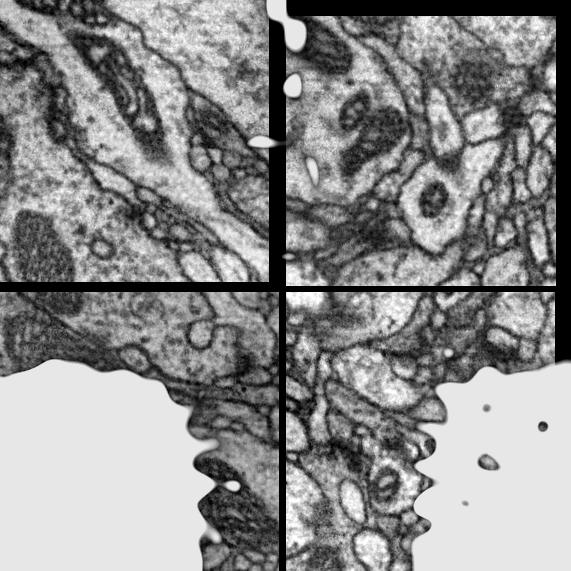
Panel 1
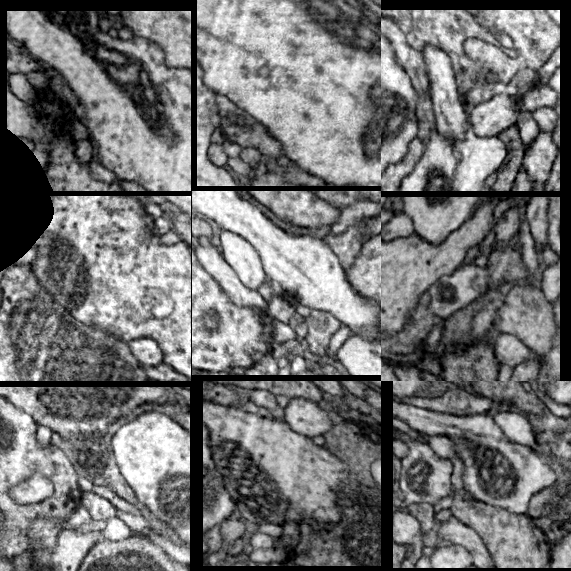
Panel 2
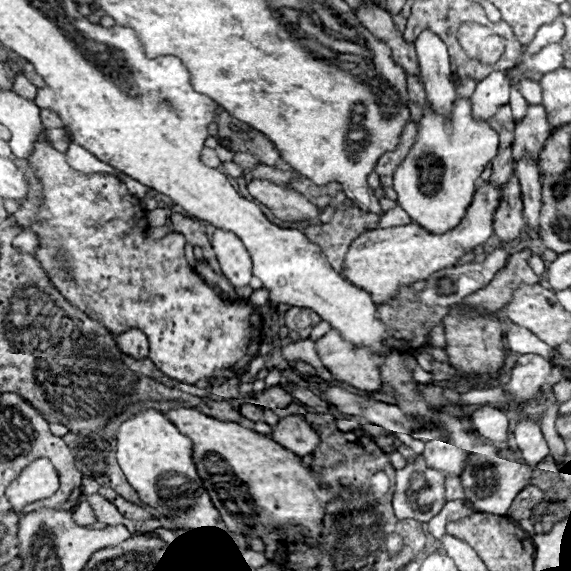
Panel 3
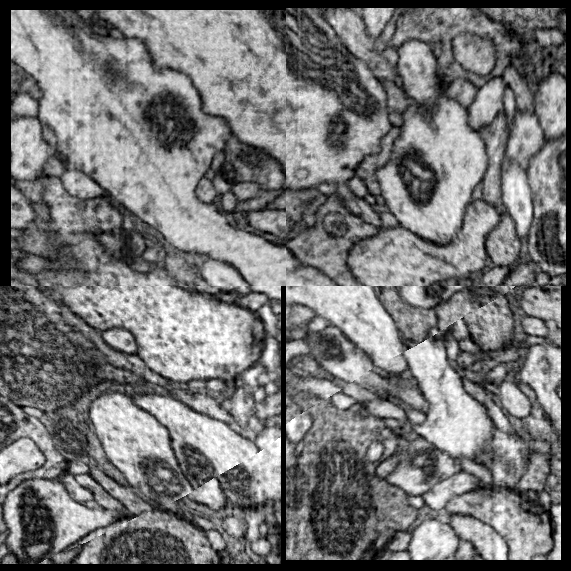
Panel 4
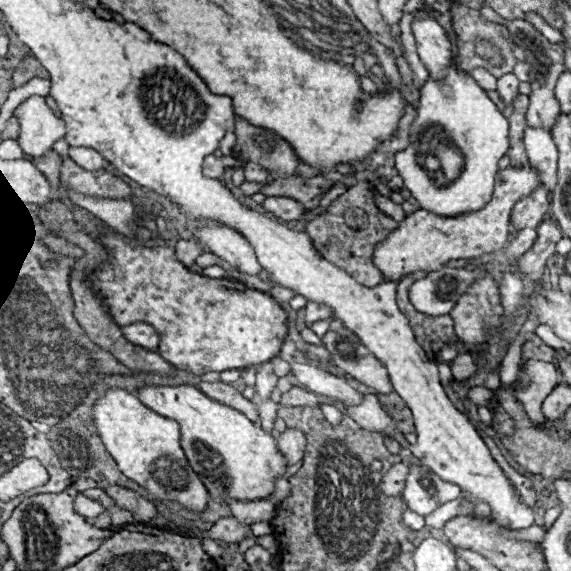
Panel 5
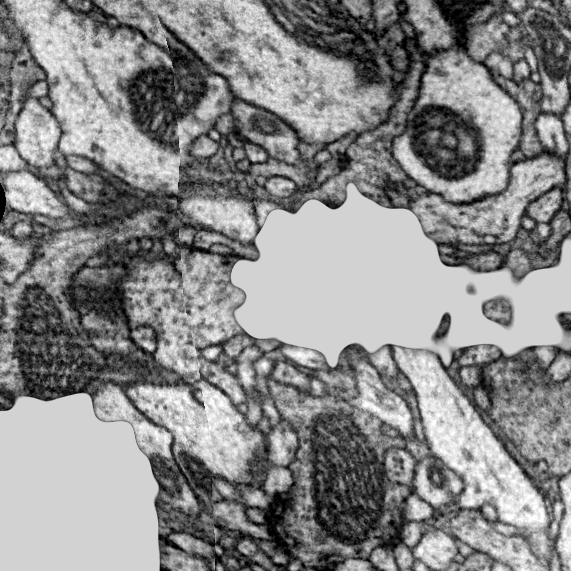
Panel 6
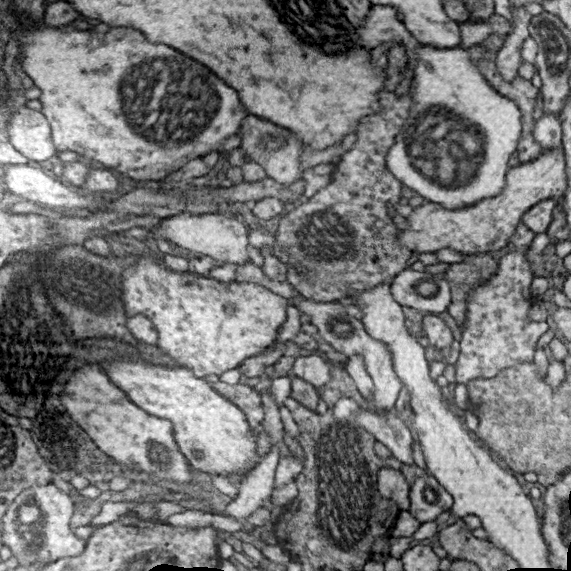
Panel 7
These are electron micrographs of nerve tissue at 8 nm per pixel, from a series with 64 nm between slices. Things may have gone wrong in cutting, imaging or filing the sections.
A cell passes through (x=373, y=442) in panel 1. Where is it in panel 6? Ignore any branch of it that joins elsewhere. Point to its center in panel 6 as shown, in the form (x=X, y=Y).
(x=435, y=484)

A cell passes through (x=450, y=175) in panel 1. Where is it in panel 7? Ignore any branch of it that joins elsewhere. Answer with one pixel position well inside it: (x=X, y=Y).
(x=446, y=83)

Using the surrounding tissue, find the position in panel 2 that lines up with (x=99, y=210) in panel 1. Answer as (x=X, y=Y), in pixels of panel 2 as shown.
(x=120, y=218)

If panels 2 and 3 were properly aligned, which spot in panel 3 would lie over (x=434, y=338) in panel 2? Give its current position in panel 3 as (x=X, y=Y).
(x=438, y=324)

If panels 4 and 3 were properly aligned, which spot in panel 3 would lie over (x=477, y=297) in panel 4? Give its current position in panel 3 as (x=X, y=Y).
(x=491, y=295)

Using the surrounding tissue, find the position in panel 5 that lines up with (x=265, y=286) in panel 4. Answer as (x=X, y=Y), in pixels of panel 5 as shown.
(x=288, y=284)

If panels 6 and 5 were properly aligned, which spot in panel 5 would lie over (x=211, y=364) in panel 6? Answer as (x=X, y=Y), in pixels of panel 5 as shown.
(x=229, y=385)

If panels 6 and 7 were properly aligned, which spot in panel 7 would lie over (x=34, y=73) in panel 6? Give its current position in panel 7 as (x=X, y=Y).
(x=20, y=82)

